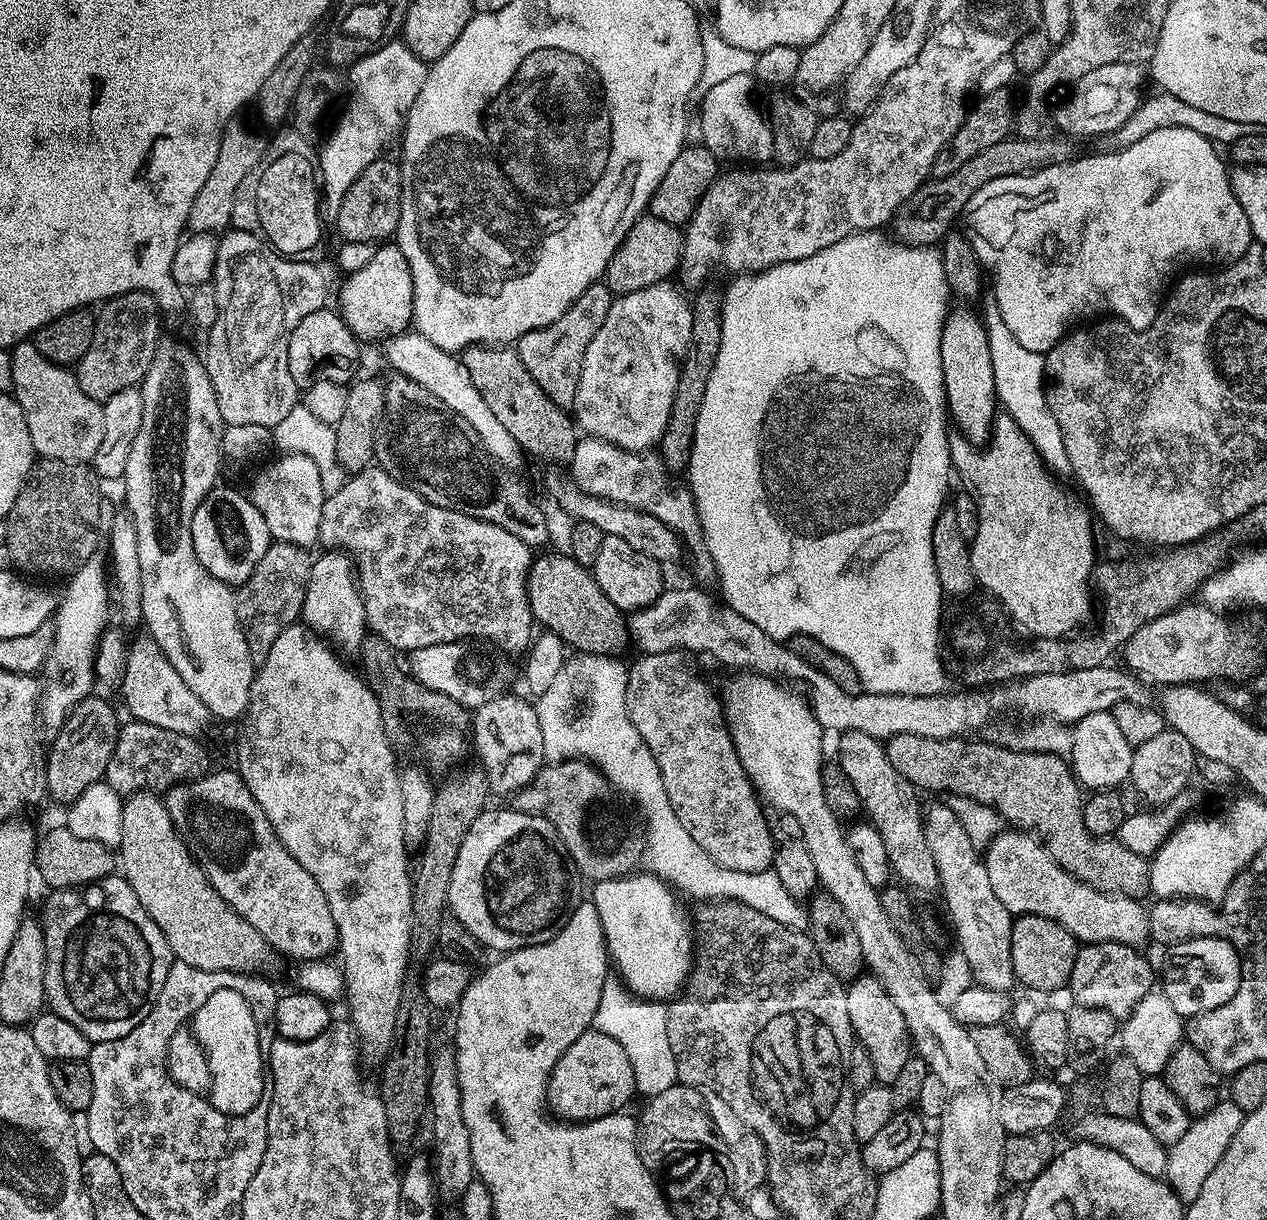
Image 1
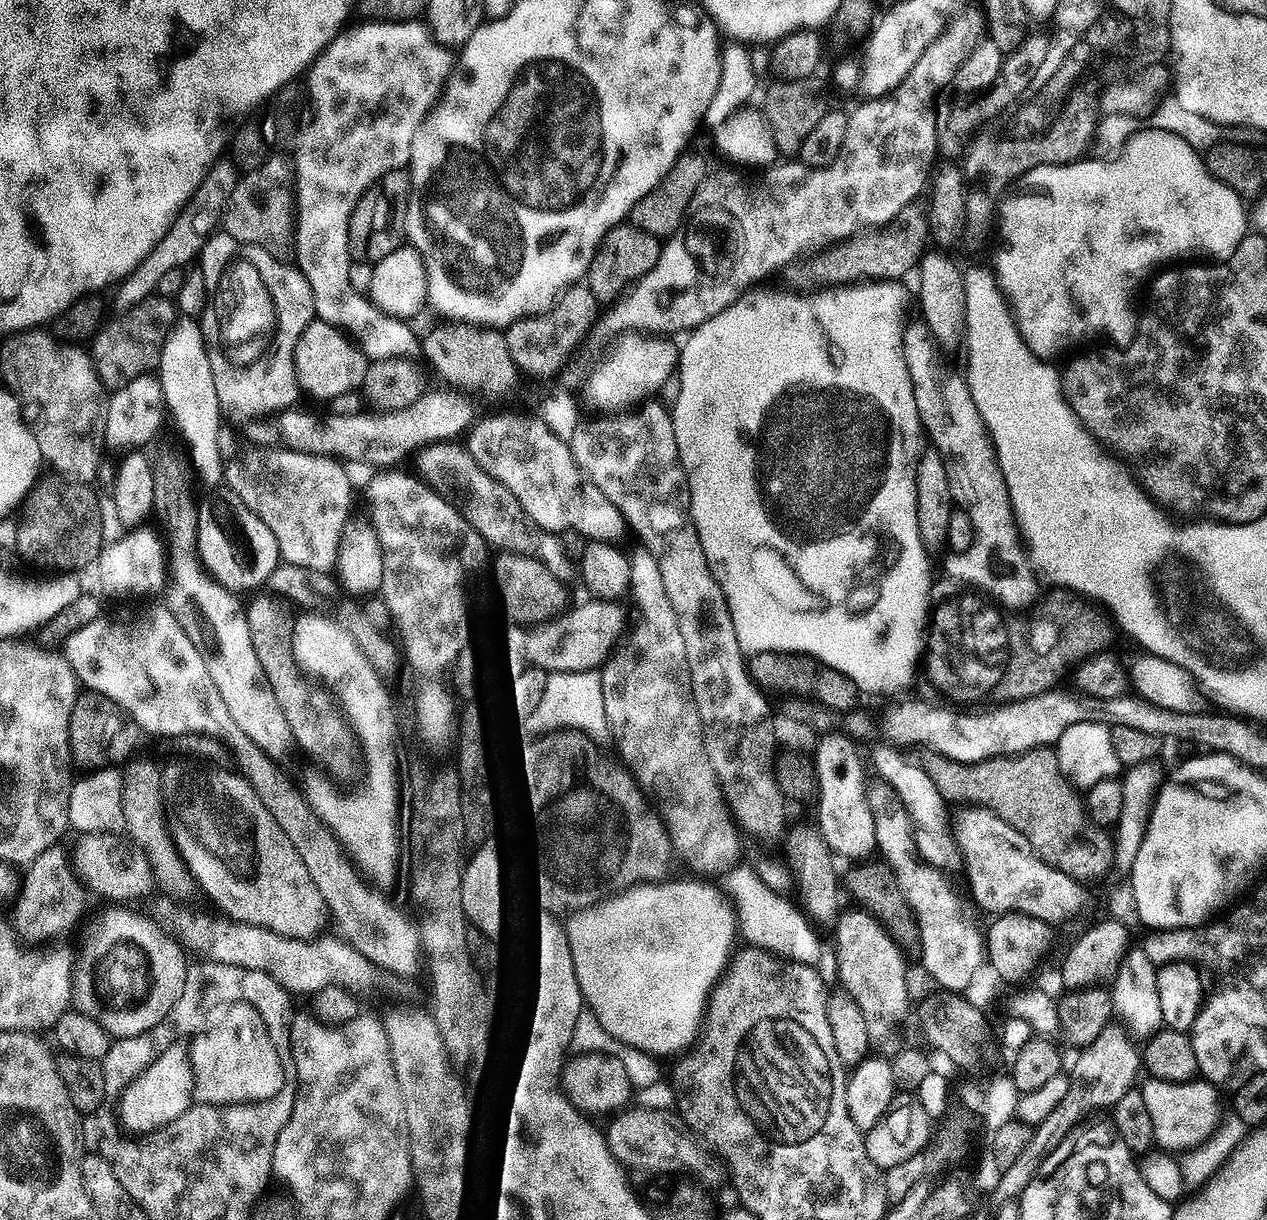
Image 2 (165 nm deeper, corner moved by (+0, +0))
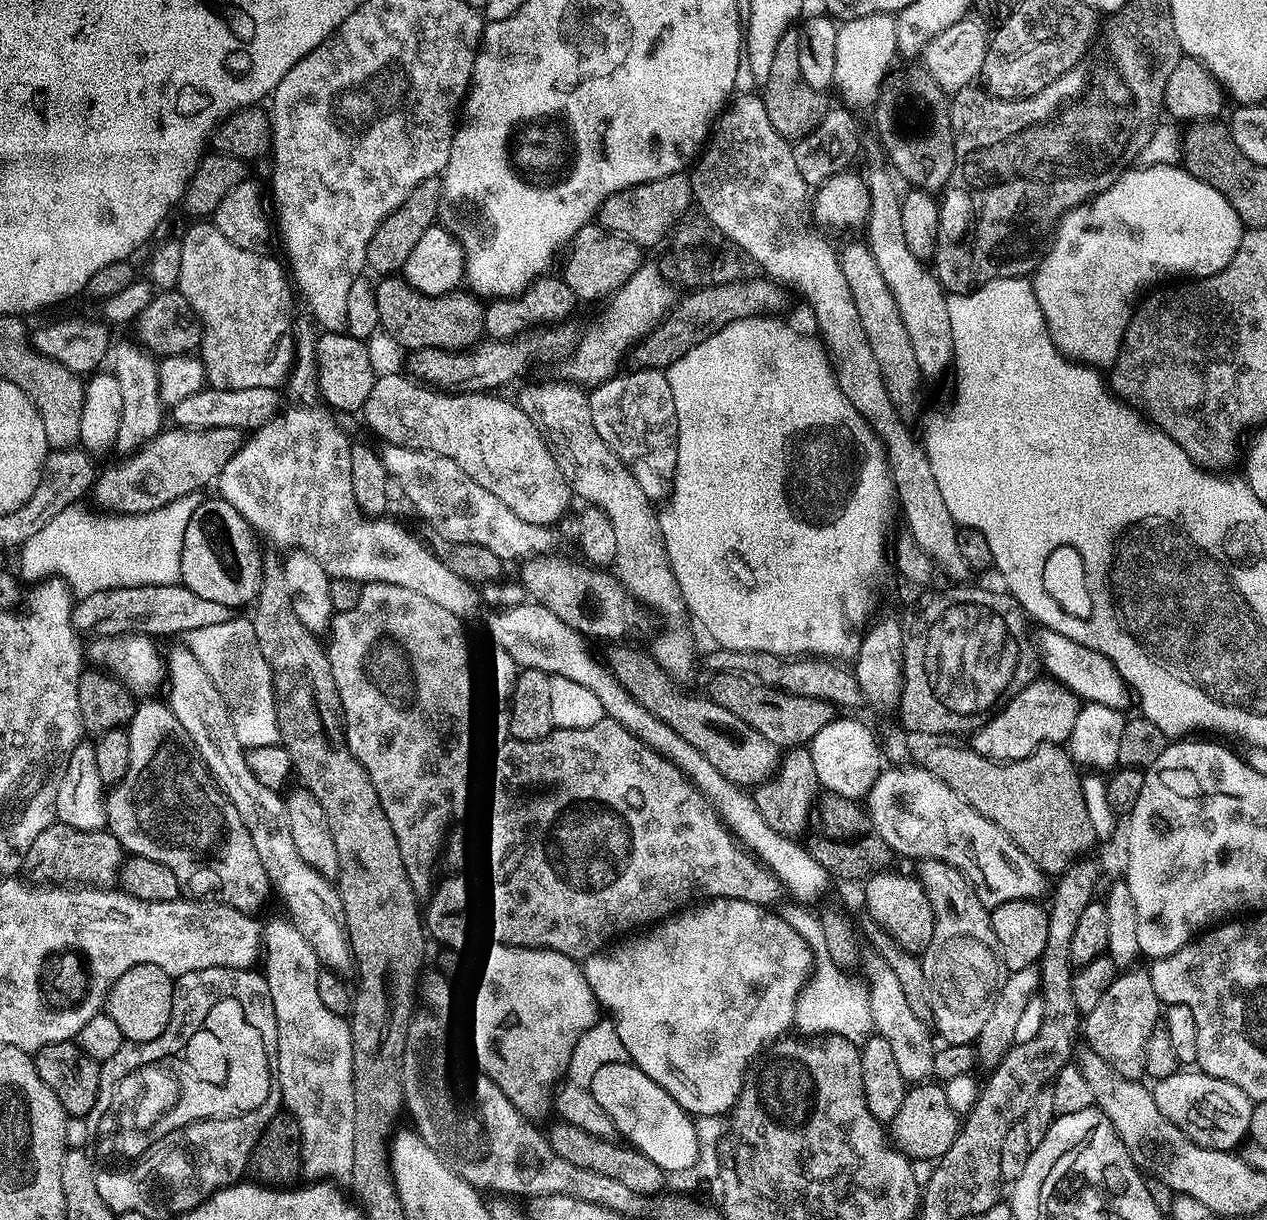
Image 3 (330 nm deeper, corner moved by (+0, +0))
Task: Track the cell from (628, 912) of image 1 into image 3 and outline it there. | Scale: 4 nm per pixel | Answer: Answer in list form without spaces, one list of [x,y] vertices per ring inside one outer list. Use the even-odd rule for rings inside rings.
[[[734,897],[705,899],[695,906],[685,907],[667,919],[653,923],[647,930],[640,932],[644,932],[641,936],[636,936],[633,940],[624,938],[613,943],[607,950],[593,955],[593,960],[586,964],[586,975],[596,991],[597,999],[605,1009],[609,1008],[616,1015],[616,1028],[620,1031],[621,1042],[628,1047],[628,1052],[632,1055],[629,1056],[631,1063],[640,1068],[651,1080],[658,1082],[658,1086],[667,1090],[676,1099],[678,1106],[682,1106],[684,1111],[693,1117],[723,1117],[731,1113],[740,1096],[740,1089],[744,1087],[746,1073],[749,1071],[748,1060],[755,1058],[756,1051],[767,1040],[775,1038],[776,1031],[780,1028],[780,1007],[783,1004],[795,1005],[798,994],[804,988],[805,980],[813,971],[814,957],[808,943],[800,937],[798,930],[794,930],[794,926],[787,919],[779,920],[771,911],[771,907]]]

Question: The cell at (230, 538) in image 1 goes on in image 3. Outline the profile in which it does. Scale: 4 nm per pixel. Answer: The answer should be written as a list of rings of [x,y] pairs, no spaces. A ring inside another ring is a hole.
[[[204,498],[186,528],[182,542],[181,581],[198,598],[222,602],[222,606],[239,609],[239,604],[251,605],[262,583],[262,555],[256,545],[257,533],[230,506],[219,498]]]

